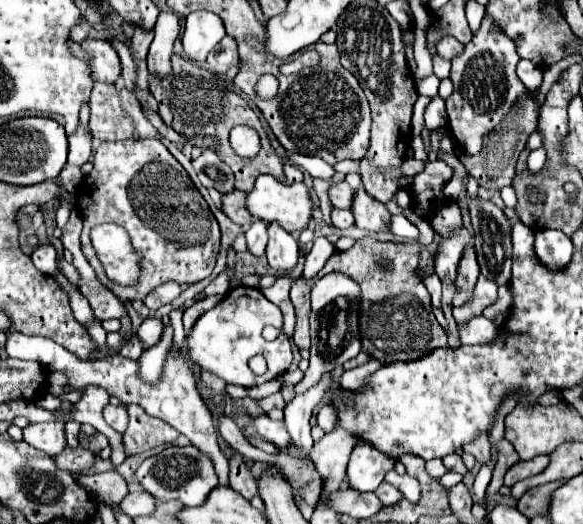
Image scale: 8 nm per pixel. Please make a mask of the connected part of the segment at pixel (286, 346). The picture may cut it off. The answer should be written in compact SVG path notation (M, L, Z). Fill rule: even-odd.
M238 286L238 288L230 290L218 306L214 306L212 310L208 310L206 314L202 314L196 320L196 324L192 326L192 330L186 338L186 350L188 350L188 358L192 360L192 364L216 374L218 378L226 380L228 384L238 384L244 388L264 384L264 382L276 378L278 374L286 372L288 366L292 364L290 338L282 332L280 308L276 304L272 304L270 300L266 300L260 290L248 288L248 286ZM264 326L274 326L276 330L280 330L276 340L272 340L272 342L264 340L264 336L262 336ZM256 354L264 354L264 358L268 362L268 370L262 376L256 376L248 368L248 360Z

